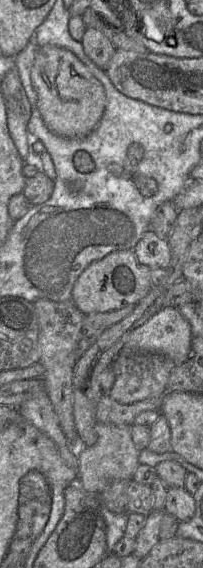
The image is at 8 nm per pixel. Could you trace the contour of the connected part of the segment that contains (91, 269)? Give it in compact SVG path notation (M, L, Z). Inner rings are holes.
M123 250L91 263L77 278L72 301L85 315L103 313L139 303L151 288L150 268L138 262L133 250Z

